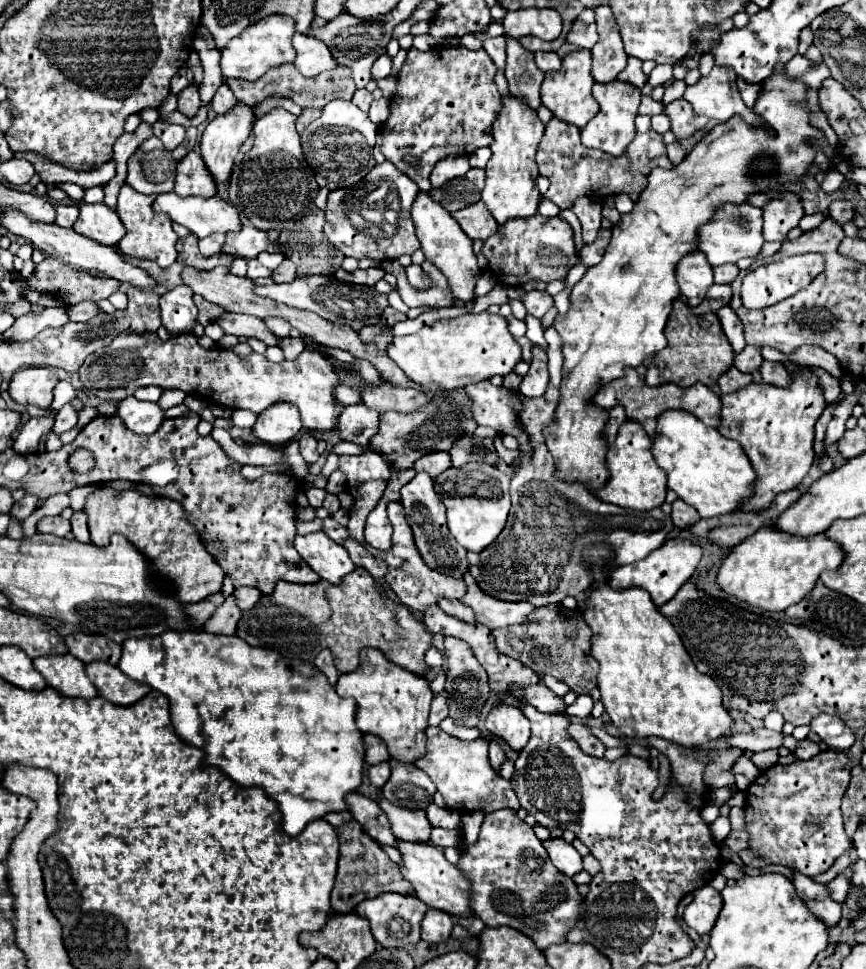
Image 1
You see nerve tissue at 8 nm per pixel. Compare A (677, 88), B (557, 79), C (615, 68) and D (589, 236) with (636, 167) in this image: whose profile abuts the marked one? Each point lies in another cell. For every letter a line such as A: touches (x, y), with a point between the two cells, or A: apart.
A: apart
B: touches (567, 122)
C: apart
D: touches (584, 196)

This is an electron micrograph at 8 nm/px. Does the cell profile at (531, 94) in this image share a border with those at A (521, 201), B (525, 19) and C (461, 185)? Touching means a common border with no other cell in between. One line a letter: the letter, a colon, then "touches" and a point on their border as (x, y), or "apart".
A: touches (523, 101)
B: touches (512, 37)
C: apart

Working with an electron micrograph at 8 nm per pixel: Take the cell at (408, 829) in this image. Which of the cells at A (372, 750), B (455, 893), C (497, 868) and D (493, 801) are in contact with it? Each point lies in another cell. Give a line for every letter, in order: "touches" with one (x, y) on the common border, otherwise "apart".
A: apart
B: touches (412, 841)
C: apart
D: apart

